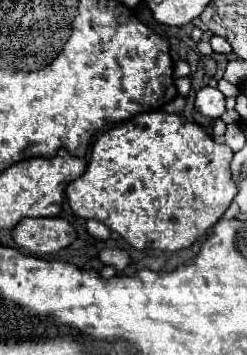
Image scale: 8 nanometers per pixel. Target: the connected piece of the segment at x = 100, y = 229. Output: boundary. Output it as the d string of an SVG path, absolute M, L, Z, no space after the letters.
M87 220L87 230L97 240L107 240L111 236L111 230L103 222L97 222L97 220Z

